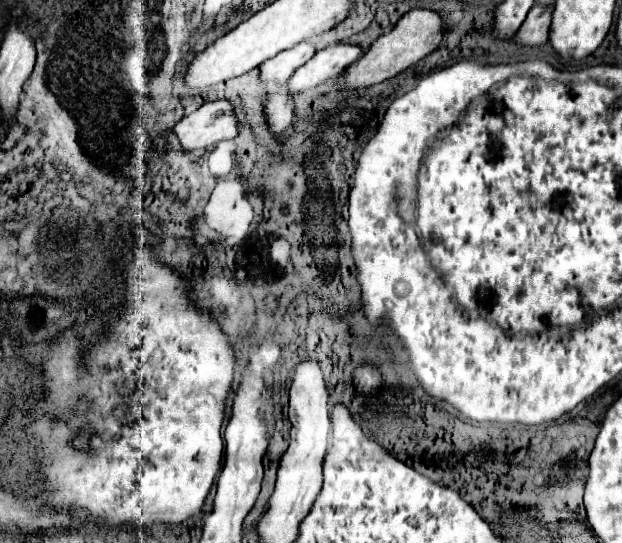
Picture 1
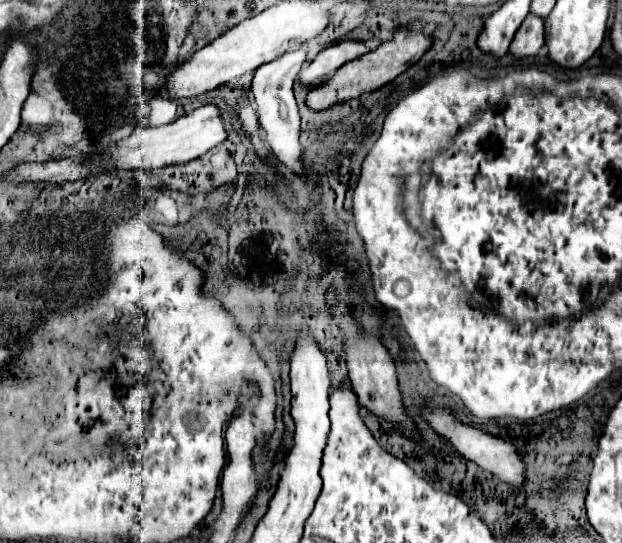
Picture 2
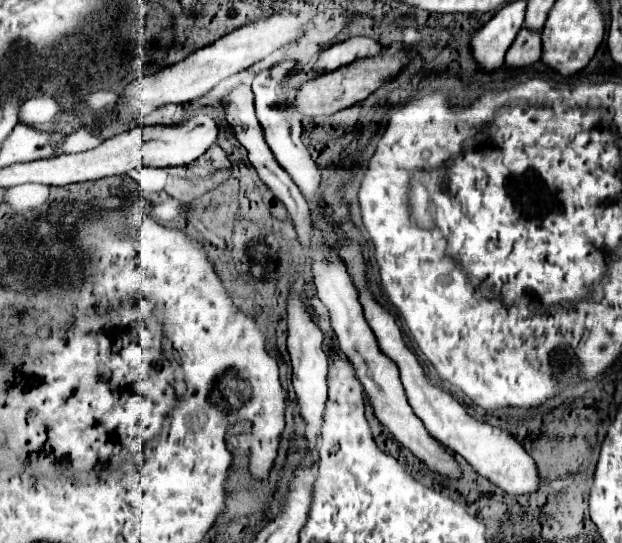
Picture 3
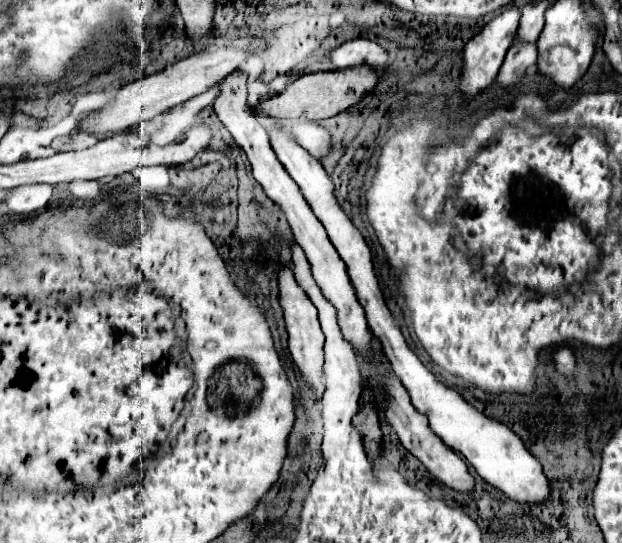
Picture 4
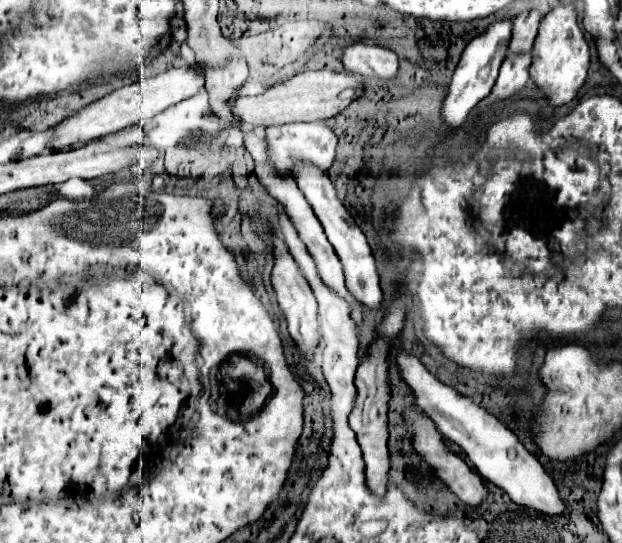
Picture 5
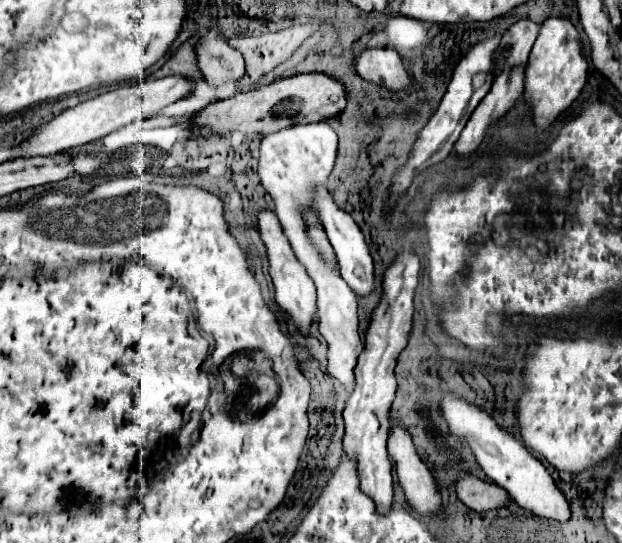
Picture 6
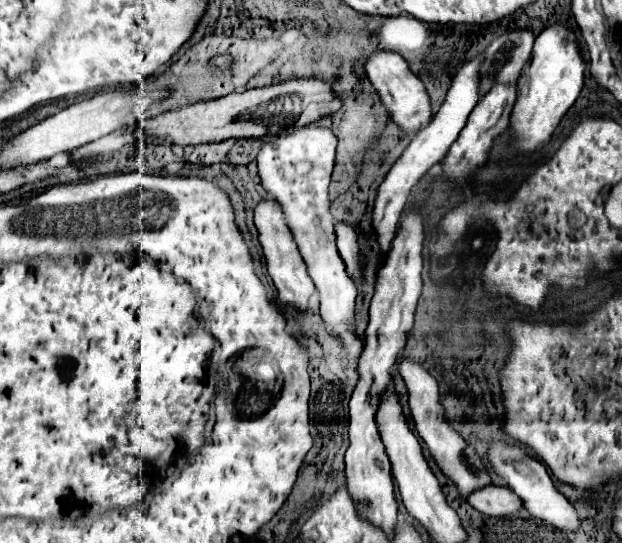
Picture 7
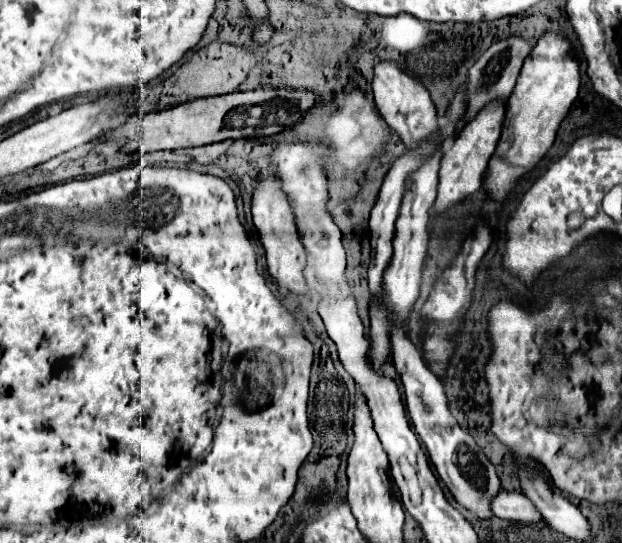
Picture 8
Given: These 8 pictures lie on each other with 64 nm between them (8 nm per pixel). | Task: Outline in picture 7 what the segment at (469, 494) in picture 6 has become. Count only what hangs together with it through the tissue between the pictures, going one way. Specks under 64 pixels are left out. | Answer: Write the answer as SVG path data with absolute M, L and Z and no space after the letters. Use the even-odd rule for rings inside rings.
M488 486L486 490L472 492L468 504L486 516L508 516L524 508L524 504L520 504L520 498L512 490L502 486Z

